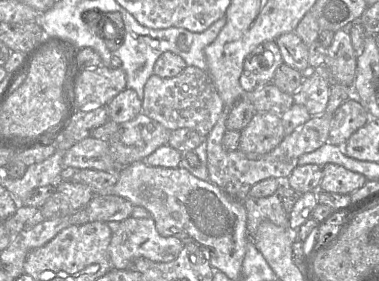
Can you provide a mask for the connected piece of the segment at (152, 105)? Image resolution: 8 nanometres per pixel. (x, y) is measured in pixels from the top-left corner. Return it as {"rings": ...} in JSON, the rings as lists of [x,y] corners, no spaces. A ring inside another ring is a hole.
{"rings":[[[187,66],[179,75],[161,78],[152,74],[145,86],[142,113],[170,131],[188,128],[207,137],[224,110],[224,103],[207,72],[195,66]]]}

